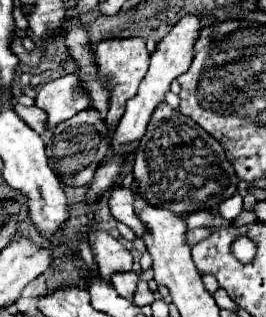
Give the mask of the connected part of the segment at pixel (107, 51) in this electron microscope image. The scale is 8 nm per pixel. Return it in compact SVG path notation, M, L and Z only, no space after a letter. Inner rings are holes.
M104 39L96 47L96 59L98 59L98 69L102 75L106 75L108 89L110 89L110 109L108 109L108 127L114 127L120 117L124 115L126 101L132 99L138 91L140 81L144 79L150 63L150 53L146 51L146 39Z

